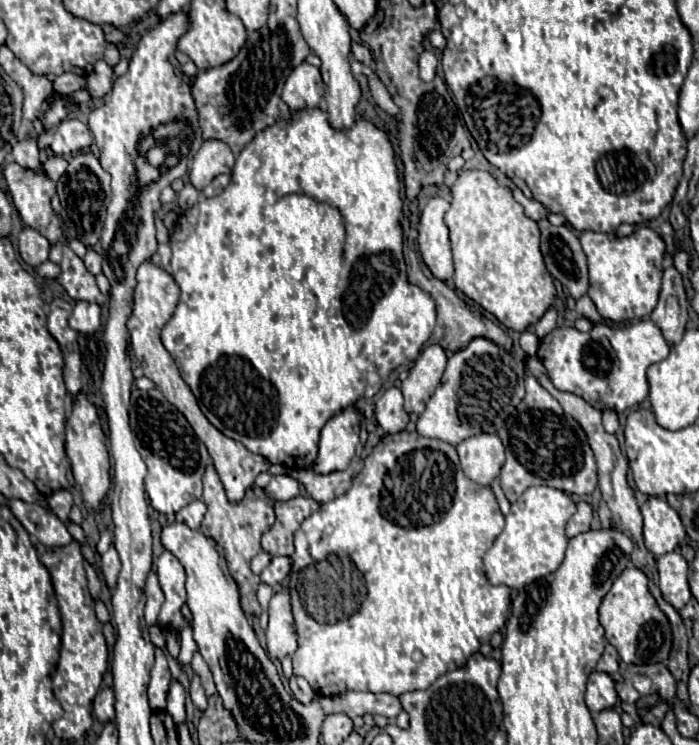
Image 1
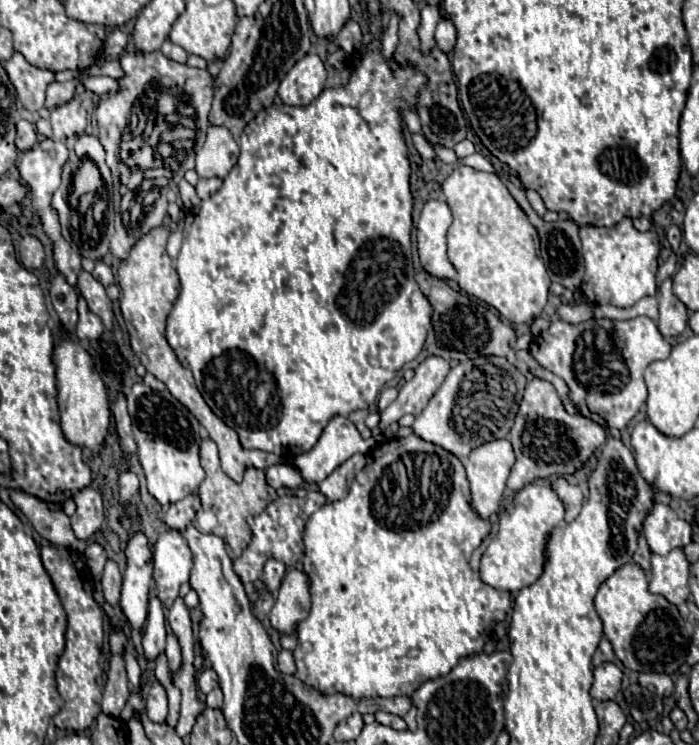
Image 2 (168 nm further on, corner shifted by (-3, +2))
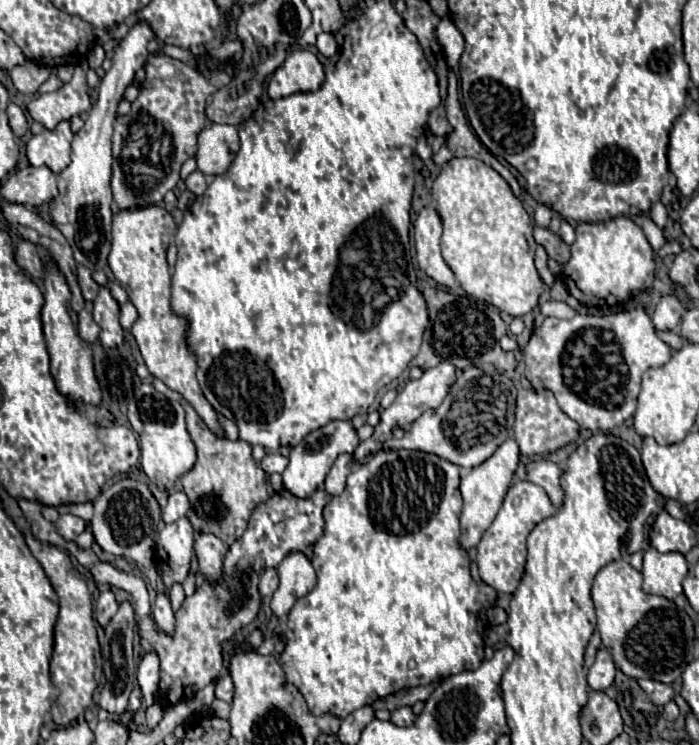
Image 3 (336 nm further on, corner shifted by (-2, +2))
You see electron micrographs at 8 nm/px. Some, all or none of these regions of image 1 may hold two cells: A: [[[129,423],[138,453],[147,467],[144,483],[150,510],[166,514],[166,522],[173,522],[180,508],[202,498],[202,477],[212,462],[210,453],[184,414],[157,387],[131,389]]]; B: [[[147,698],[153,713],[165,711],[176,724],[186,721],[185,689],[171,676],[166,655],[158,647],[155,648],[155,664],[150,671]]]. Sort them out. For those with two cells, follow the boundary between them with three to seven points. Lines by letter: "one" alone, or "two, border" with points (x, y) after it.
A: one
B: two, border (172, 677), (166, 695), (166, 711)

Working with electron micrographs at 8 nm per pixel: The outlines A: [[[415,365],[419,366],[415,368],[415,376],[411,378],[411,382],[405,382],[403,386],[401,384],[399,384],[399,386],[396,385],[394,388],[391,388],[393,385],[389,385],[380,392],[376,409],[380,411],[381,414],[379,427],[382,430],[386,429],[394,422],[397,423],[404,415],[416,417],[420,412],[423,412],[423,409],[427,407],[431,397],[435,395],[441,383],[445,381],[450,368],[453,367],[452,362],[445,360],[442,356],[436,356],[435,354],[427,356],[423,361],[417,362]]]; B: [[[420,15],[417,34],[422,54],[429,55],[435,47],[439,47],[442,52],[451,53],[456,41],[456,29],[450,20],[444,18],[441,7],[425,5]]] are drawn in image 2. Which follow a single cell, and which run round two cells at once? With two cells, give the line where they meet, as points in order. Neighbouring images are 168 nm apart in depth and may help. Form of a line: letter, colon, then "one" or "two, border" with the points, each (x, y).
A: two, border (399, 386), (395, 399), (380, 412)
B: two, border (443, 16), (435, 28), (434, 35), (437, 46)

